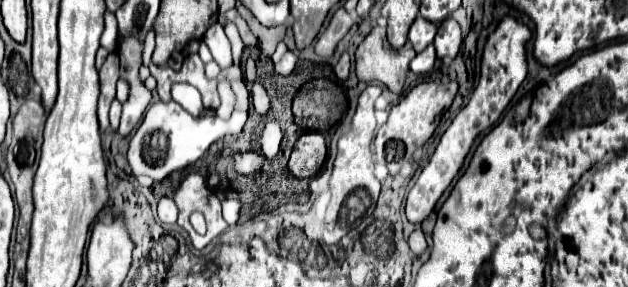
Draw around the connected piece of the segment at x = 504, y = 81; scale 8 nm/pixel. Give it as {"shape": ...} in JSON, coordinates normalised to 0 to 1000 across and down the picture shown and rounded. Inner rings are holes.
{"shape":[[[806,59],[790,94],[790,108],[777,129],[774,164],[771,164],[771,192],[768,192],[768,254],[764,254],[761,303],[755,310],[748,352],[732,380],[732,394],[726,401],[720,436],[710,449],[710,463],[704,470],[694,526],[688,533],[682,575],[672,589],[662,645],[656,652],[656,666],[650,679],[646,756],[653,777],[672,777],[688,742],[697,693],[707,679],[707,666],[717,652],[720,624],[736,589],[739,554],[748,533],[758,477],[764,463],[777,456],[796,415],[796,401],[803,394],[803,380],[815,352],[818,324],[825,317],[828,289],[834,282],[834,268],[841,254],[838,164],[834,164],[841,136],[844,136],[844,101],[815,59]]]}

